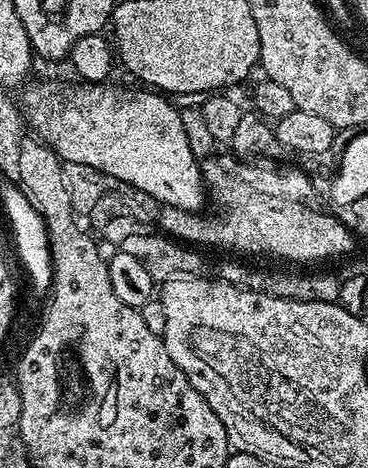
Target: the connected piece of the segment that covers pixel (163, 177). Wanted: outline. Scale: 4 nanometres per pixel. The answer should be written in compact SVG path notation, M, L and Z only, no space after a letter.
M65 82L26 85L25 95L21 100L19 98L19 106L28 129L52 148L62 162L87 164L87 168L115 176L115 180L126 187L142 190L146 199L153 201L154 198L161 206L200 211L200 206L207 202L207 191L202 183L199 159L192 154L187 142L180 109L173 107L169 103L172 101L164 93L154 92L149 88L124 90L121 86L109 86L105 82L81 82L76 85L68 86Z

